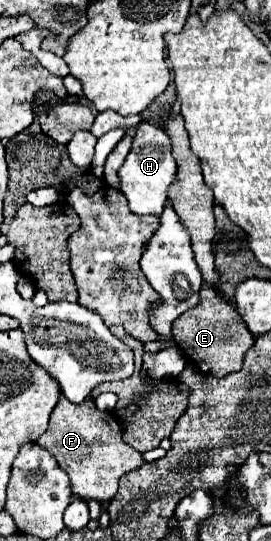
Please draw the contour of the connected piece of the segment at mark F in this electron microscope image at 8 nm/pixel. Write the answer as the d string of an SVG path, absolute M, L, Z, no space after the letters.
M61 394L57 406L51 412L49 428L37 438L37 444L57 458L59 466L71 480L73 494L83 500L93 498L97 502L109 502L117 492L119 478L145 464L141 454L123 442L119 420L111 412L97 410L91 398L81 404L71 404Z

